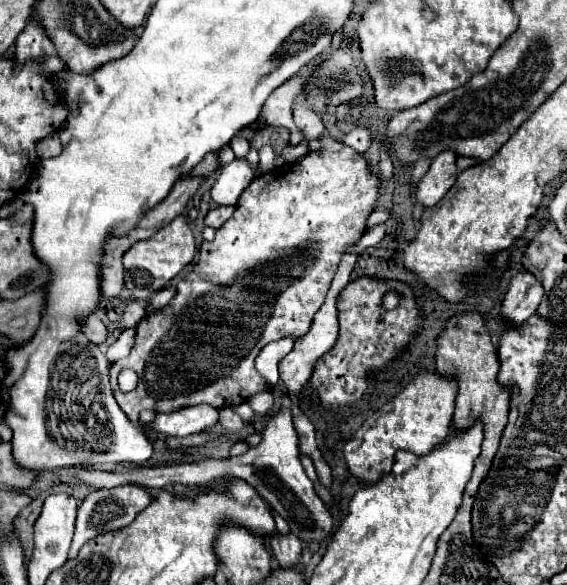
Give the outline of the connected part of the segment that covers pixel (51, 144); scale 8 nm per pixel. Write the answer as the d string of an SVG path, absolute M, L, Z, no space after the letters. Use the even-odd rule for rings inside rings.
M52 133L48 137L44 137L42 141L38 141L38 155L40 159L50 159L50 157L56 157L62 153L62 143L60 143L60 137L58 133Z

